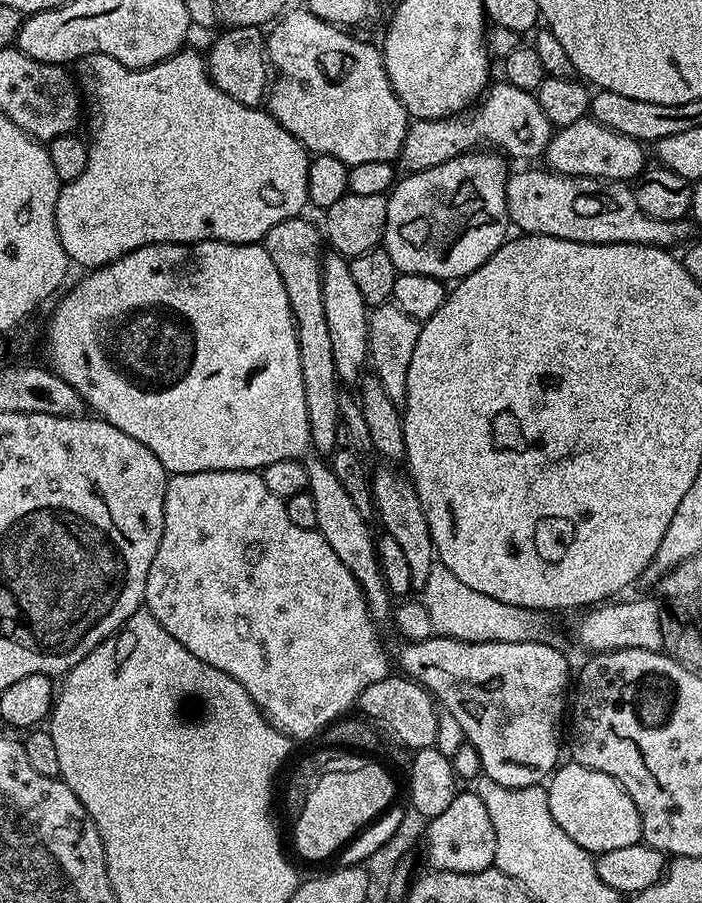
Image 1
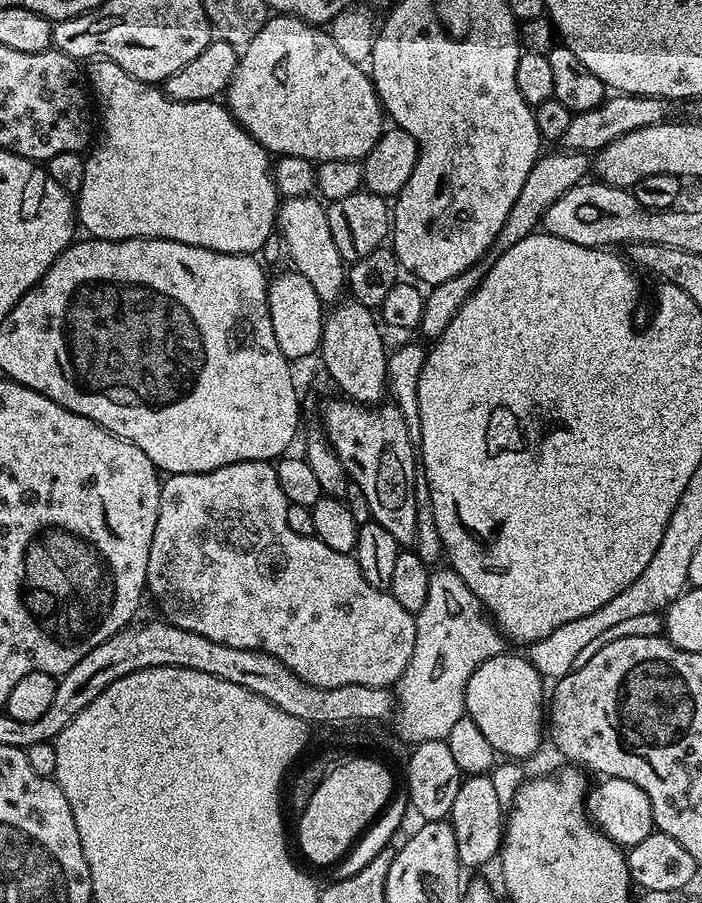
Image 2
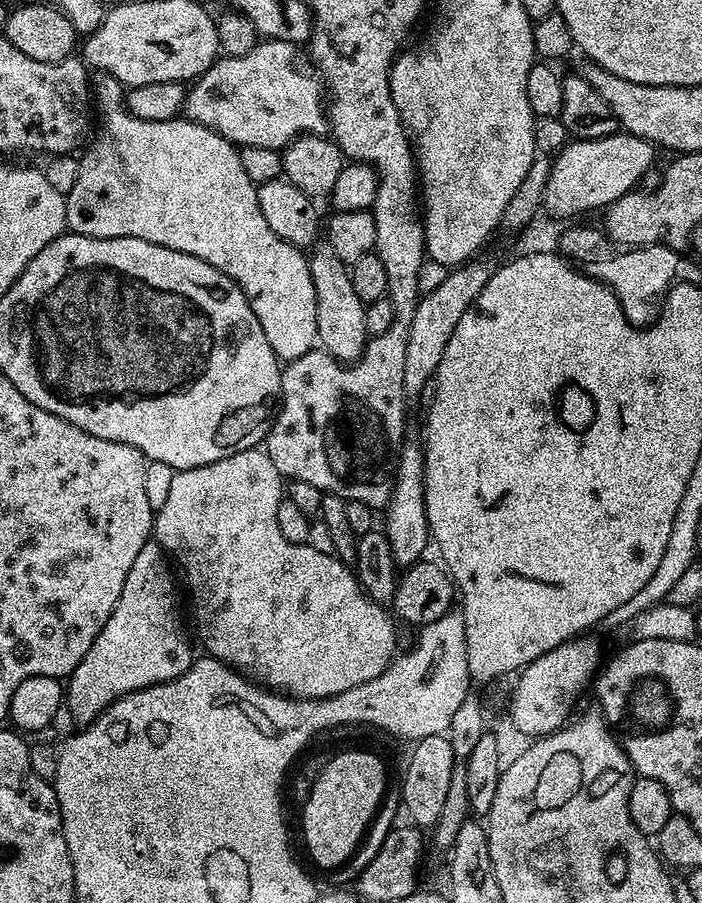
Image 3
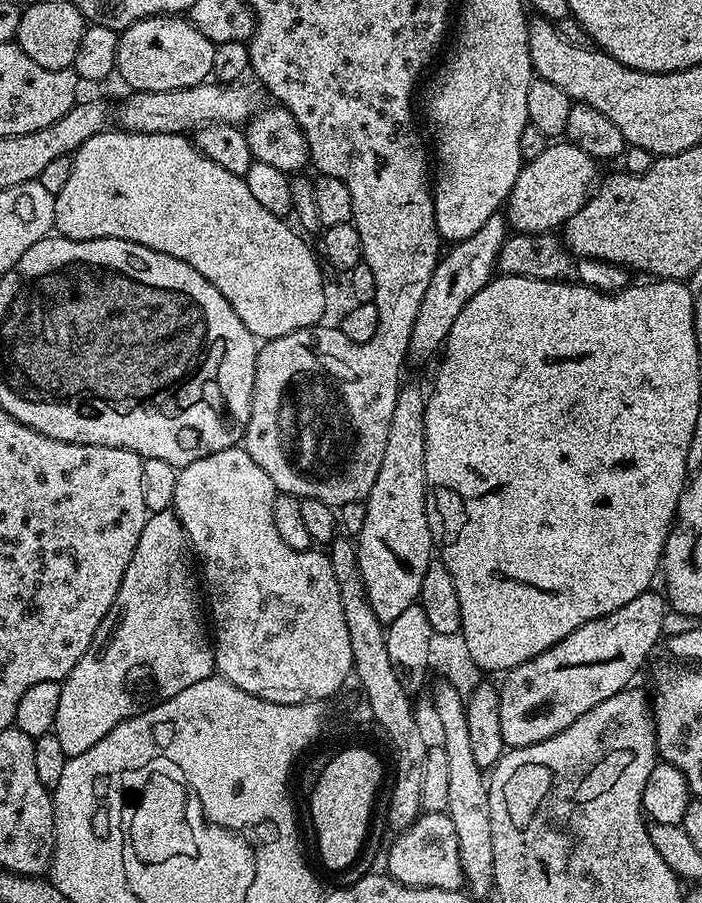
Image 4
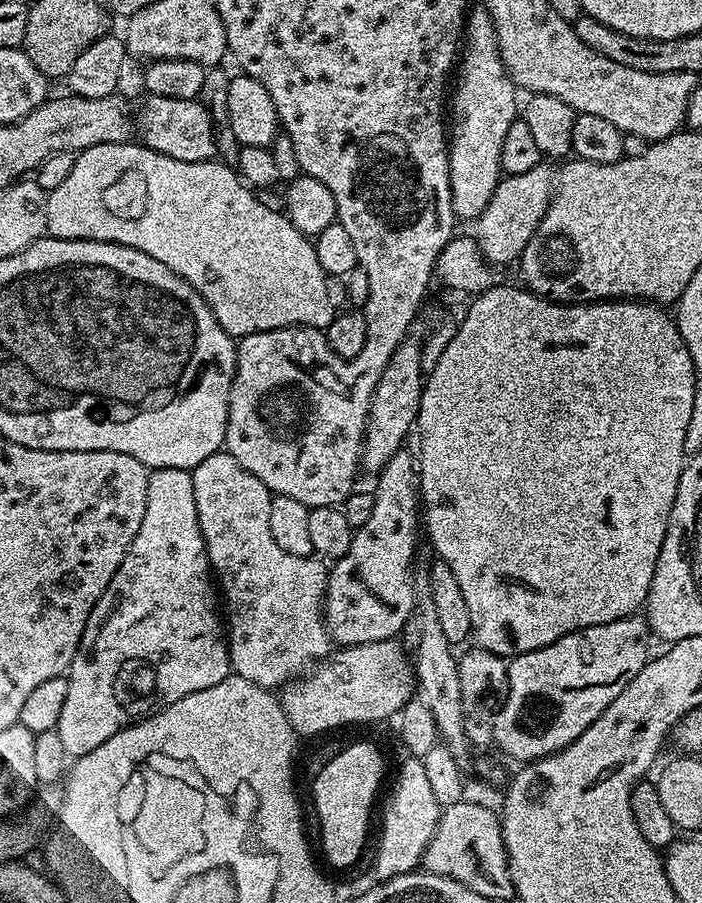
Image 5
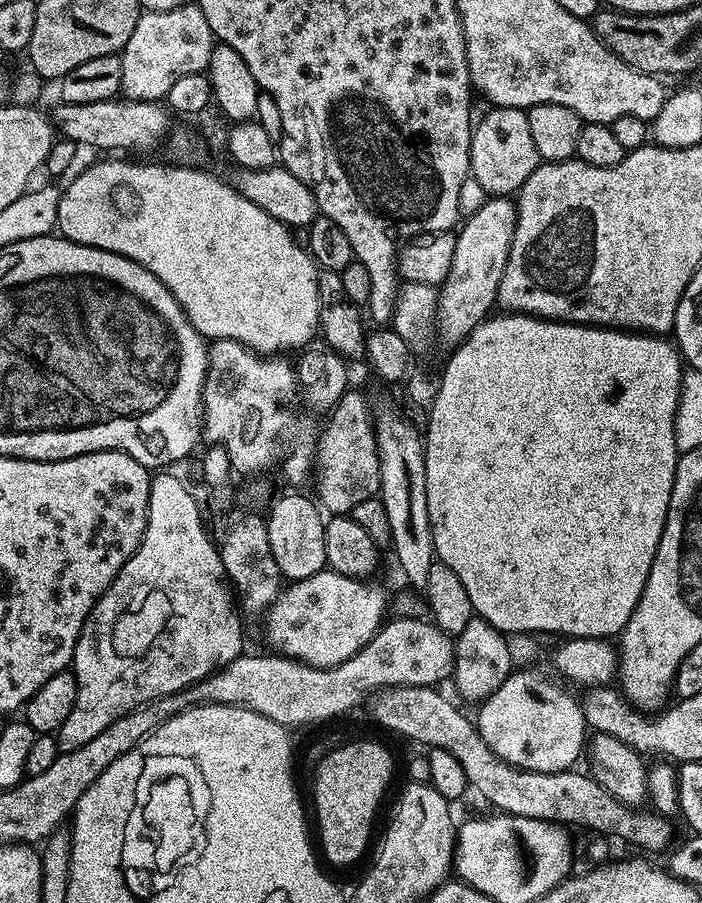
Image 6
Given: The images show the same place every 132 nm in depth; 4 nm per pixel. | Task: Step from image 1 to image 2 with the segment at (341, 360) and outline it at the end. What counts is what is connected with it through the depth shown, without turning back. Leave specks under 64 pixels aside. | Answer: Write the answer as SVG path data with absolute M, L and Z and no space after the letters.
M312 194L281 199L276 210L275 231L286 256L292 259L291 267L314 286L314 294L318 294L321 305L335 305L346 292L346 261L338 254L338 246L334 246L330 235L327 207Z

